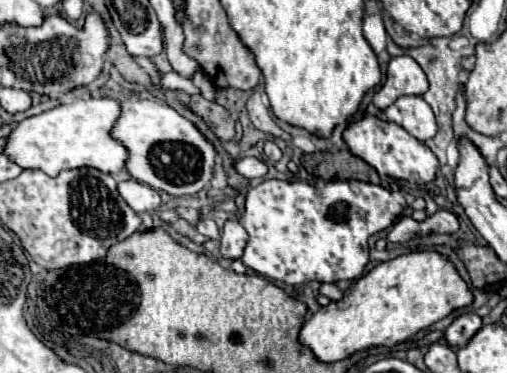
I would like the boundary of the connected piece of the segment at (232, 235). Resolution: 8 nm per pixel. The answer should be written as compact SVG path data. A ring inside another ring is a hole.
M229 219L221 231L221 239L219 239L221 247L221 255L227 261L237 261L243 255L243 249L247 245L247 231L243 229L243 225L235 219Z

